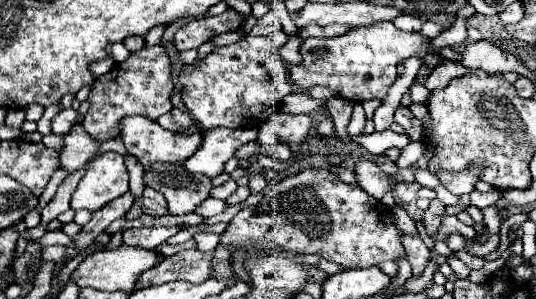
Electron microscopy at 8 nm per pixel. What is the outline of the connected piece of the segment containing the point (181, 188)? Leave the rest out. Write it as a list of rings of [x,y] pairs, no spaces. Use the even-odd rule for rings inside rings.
[[[152,163],[144,173],[144,185],[162,193],[172,215],[192,213],[210,197],[212,179],[200,173],[188,173],[182,165]]]

